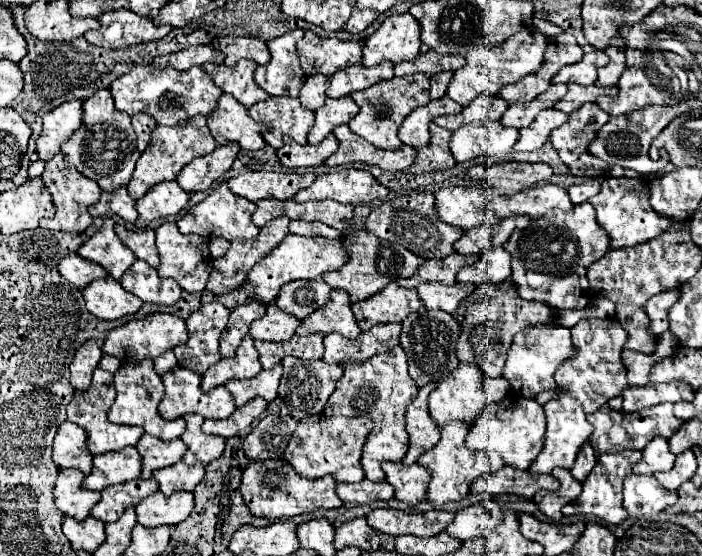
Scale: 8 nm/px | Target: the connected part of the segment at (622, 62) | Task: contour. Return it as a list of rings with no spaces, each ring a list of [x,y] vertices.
[[[608,46],[604,52],[610,56],[610,62],[604,68],[600,68],[596,86],[614,86],[626,68],[626,56],[624,56],[624,50],[616,46]]]

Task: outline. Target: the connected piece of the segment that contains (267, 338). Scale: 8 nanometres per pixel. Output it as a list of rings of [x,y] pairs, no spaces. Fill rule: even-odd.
[[[272,302],[266,306],[264,318],[260,318],[260,320],[256,320],[256,324],[252,324],[250,336],[264,340],[264,342],[284,342],[294,336],[298,326],[300,326],[300,322],[294,316],[288,316]]]

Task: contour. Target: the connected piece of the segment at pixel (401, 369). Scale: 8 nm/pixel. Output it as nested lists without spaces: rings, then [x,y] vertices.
[[[396,346],[392,352],[374,356],[368,364],[364,364],[364,368],[352,368],[352,364],[344,368],[344,376],[338,380],[336,392],[328,400],[323,414],[326,417],[338,415],[354,417],[367,413],[376,420],[376,428],[372,432],[374,436],[368,436],[360,460],[364,468],[364,476],[370,482],[384,482],[384,472],[380,468],[382,462],[400,462],[406,456],[408,432],[406,432],[404,414],[408,404],[416,398],[416,394],[418,394],[418,386],[408,374],[406,354],[400,346]]]

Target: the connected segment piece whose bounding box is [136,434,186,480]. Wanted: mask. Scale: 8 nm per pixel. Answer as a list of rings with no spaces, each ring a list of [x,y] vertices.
[[[144,434],[140,438],[140,442],[136,444],[136,450],[142,456],[140,478],[144,478],[144,480],[150,480],[154,470],[160,470],[160,468],[166,468],[166,466],[172,466],[172,464],[180,462],[184,452],[186,452],[182,440],[164,442],[164,440],[160,440],[156,436],[150,436],[150,434]]]

